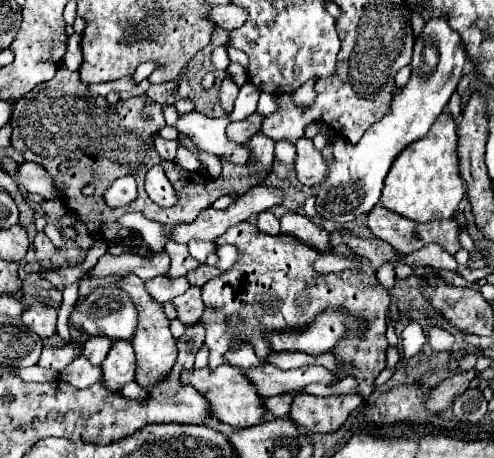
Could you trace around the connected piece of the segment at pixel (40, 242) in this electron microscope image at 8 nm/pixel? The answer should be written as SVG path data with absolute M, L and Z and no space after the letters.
M41 231L35 235L33 239L33 251L35 251L35 257L37 261L47 261L51 259L51 255L55 253L55 245L49 241L49 237Z

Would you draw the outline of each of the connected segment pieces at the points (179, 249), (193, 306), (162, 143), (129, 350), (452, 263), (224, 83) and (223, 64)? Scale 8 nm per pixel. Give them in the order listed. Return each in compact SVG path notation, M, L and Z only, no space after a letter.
M167 243L165 251L167 251L169 257L171 257L171 269L169 269L171 277L181 277L181 275L185 275L187 271L195 269L197 265L201 265L199 261L195 261L195 259L189 255L187 245L181 245L181 243Z
M189 287L183 295L173 299L173 305L177 307L177 319L191 327L199 321L203 315L203 299L201 299L201 289L199 287Z
M153 135L153 143L157 147L157 153L165 159L165 161L173 161L175 159L175 151L177 151L177 141L167 141L159 135Z
M113 341L107 359L101 365L105 387L119 391L125 383L135 379L135 353L131 341Z
M425 245L417 253L411 253L409 257L399 255L407 265L429 265L433 269L451 269L457 271L457 261L453 255L449 255L441 245Z
M231 75L223 77L219 83L219 101L221 101L221 107L225 109L225 113L233 111L233 103L235 103L237 95L239 95L239 87L233 81L233 77Z
M217 47L217 49L213 51L213 55L211 55L211 61L213 61L215 69L221 69L221 71L225 71L225 69L229 67L229 63L231 63L225 47Z

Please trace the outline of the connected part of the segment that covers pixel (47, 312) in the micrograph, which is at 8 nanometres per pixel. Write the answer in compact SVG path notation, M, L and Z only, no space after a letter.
M45 303L31 305L23 315L21 321L35 331L41 339L49 339L55 335L55 323L57 323L57 309Z

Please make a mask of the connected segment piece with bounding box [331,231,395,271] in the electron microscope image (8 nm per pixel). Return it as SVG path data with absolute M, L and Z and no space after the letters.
M331 231L331 245L335 247L339 243L345 243L351 249L355 249L357 253L367 255L367 259L373 263L375 271L379 265L383 265L385 261L393 261L393 257L395 257L395 249L377 237L361 239L349 231Z

